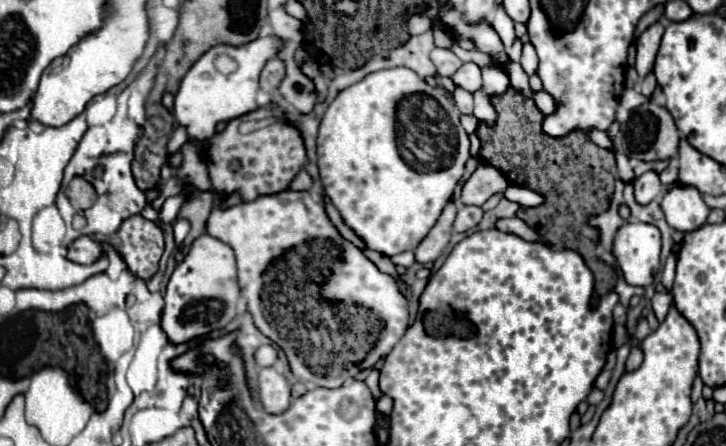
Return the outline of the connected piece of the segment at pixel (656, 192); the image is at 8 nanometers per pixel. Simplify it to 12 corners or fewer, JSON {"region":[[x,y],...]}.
{"region":[[648,170],[634,180],[634,194],[642,204],[664,190],[658,172]]}

